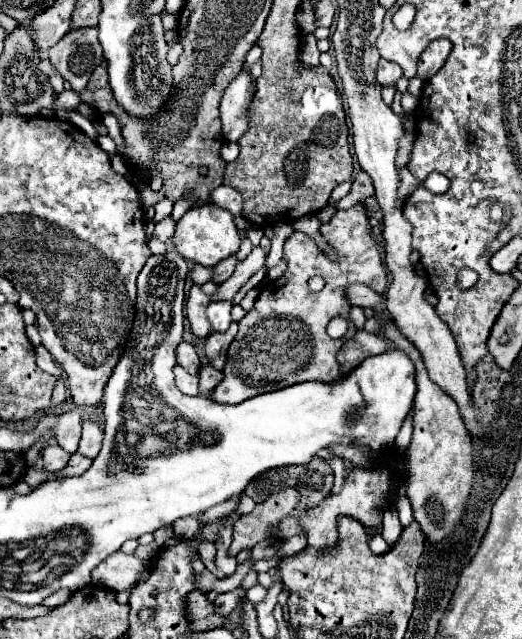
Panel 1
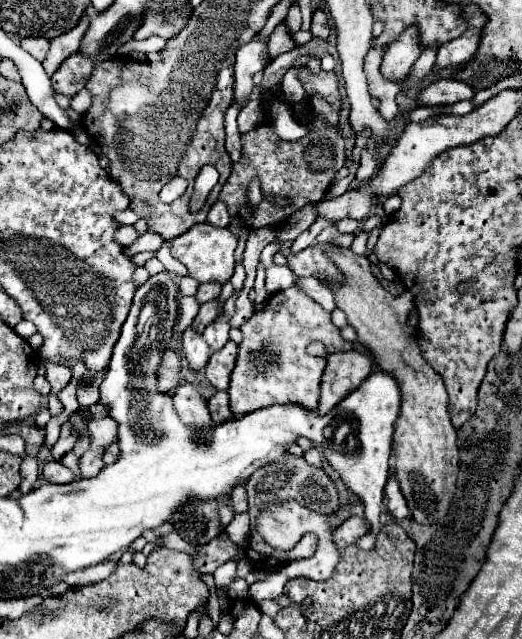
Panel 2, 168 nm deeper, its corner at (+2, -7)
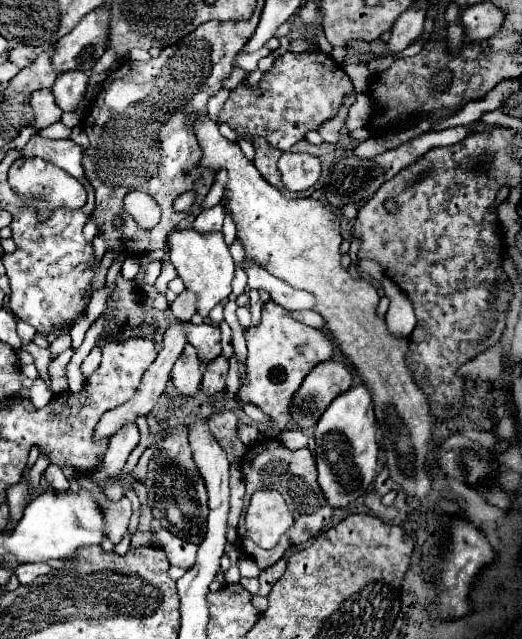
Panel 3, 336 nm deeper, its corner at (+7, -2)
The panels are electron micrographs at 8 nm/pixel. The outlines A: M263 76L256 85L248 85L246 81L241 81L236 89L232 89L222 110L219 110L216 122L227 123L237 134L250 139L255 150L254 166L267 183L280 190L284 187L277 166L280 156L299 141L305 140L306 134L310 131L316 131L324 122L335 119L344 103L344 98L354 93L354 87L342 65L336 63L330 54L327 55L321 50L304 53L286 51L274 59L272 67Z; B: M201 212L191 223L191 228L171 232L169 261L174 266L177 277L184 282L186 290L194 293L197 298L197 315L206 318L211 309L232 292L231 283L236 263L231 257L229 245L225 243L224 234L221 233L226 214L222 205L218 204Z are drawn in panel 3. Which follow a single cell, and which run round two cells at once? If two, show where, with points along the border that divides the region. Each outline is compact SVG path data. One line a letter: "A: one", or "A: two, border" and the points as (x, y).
A: two, border (249, 138), (252, 136), (263, 137), (275, 148), (283, 151)
B: two, border (190, 228), (199, 233), (220, 232)

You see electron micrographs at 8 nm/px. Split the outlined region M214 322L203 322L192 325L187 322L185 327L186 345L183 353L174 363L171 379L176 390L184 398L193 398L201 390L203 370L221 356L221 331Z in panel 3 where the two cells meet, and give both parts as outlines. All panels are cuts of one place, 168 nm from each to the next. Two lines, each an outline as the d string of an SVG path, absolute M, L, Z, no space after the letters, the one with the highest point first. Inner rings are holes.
M211 321L203 322L201 325L192 325L191 322L186 324L185 339L190 346L194 347L198 362L204 367L209 366L218 356L221 356L221 331L218 326Z
M186 342L183 353L178 357L171 371L172 382L181 396L193 398L196 392L201 390L203 370L204 366L199 364L194 347Z

